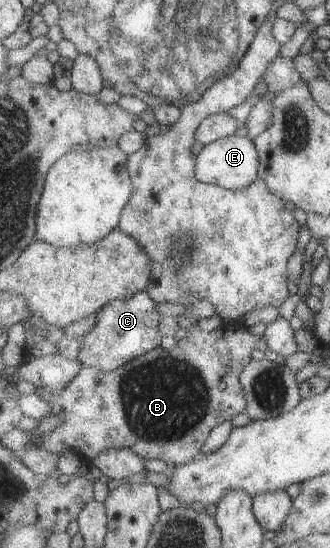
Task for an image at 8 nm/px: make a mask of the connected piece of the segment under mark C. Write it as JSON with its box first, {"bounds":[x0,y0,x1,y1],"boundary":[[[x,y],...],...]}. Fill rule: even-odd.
{"bounds":[80,290,165,371],"boundary":[[[148,290],[127,299],[118,299],[100,311],[96,326],[86,336],[80,360],[86,367],[115,371],[125,364],[162,346],[165,334],[161,324],[164,316],[158,312],[158,304]]]}

